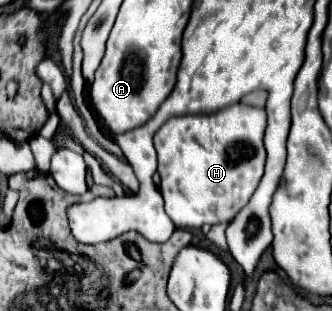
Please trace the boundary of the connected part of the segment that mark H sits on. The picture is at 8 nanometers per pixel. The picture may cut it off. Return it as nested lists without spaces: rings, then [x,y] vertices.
[[[232,104],[214,114],[198,116],[176,116],[164,122],[154,134],[154,148],[158,152],[158,174],[160,192],[166,202],[166,214],[176,224],[176,228],[202,228],[204,224],[230,222],[240,208],[244,208],[254,194],[262,174],[266,150],[262,144],[266,130],[264,108],[252,108],[246,104]]]

